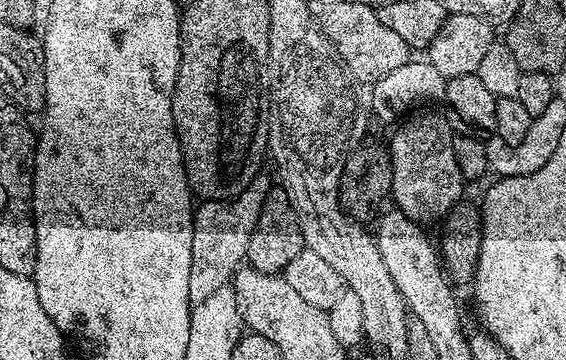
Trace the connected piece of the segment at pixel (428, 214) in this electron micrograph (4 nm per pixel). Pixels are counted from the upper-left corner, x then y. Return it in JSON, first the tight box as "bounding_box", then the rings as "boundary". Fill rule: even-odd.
{"bounding_box":[389,112,465,224],"boundary":[[[439,112],[414,114],[404,117],[394,127],[395,135],[389,145],[393,168],[389,198],[394,209],[400,210],[407,218],[427,224],[430,218],[442,219],[453,204],[464,197],[465,180],[457,168],[457,156],[453,156],[455,134],[446,117]]]}

